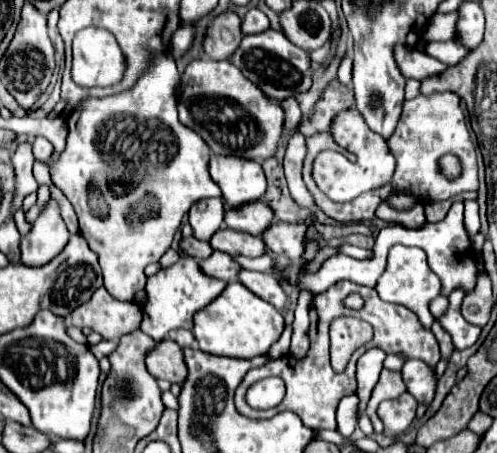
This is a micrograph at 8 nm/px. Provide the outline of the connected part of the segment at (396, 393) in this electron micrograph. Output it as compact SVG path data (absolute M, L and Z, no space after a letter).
M382 371L380 373L380 381L376 383L374 391L372 391L372 397L368 401L365 413L370 417L374 431L377 433L383 433L384 425L381 421L376 409L384 399L396 399L400 397L402 393L406 391L404 383L402 383L402 377L400 373L394 373L394 371Z

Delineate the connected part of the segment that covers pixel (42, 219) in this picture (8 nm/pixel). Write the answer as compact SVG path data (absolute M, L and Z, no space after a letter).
M50 199L46 207L40 211L38 219L32 223L28 235L24 235L20 241L22 263L34 267L48 263L50 259L54 259L54 255L58 255L64 249L68 237L70 233L62 221L60 205L58 201Z

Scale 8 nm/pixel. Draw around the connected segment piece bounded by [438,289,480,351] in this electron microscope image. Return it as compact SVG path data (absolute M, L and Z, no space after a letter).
M456 289L452 291L450 295L450 303L448 303L448 309L442 317L438 317L440 325L444 327L444 331L448 331L452 335L452 341L454 341L454 347L460 351L460 349L466 349L466 347L472 347L480 335L480 327L474 327L470 325L462 313L460 313L460 307L462 307L462 299L464 299L464 291L462 289Z

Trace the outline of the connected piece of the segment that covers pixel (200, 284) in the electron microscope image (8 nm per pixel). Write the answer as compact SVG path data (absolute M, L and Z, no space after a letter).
M182 257L172 267L158 271L148 279L146 283L148 303L142 309L144 319L140 329L146 335L150 335L154 341L162 341L170 329L180 329L180 327L192 329L192 315L202 307L206 307L210 301L214 301L224 287L226 283L202 275L202 271L198 269L198 261L194 257Z

